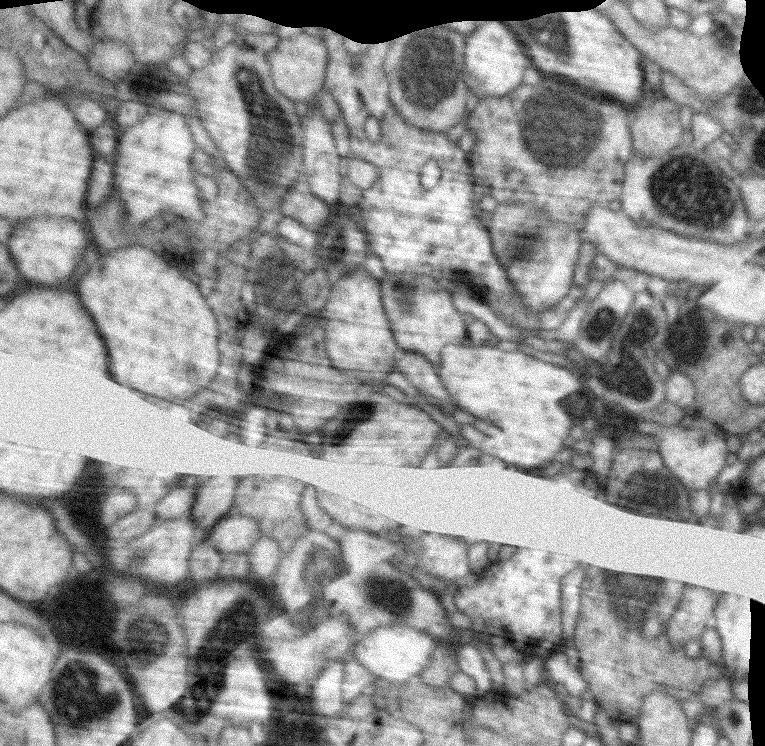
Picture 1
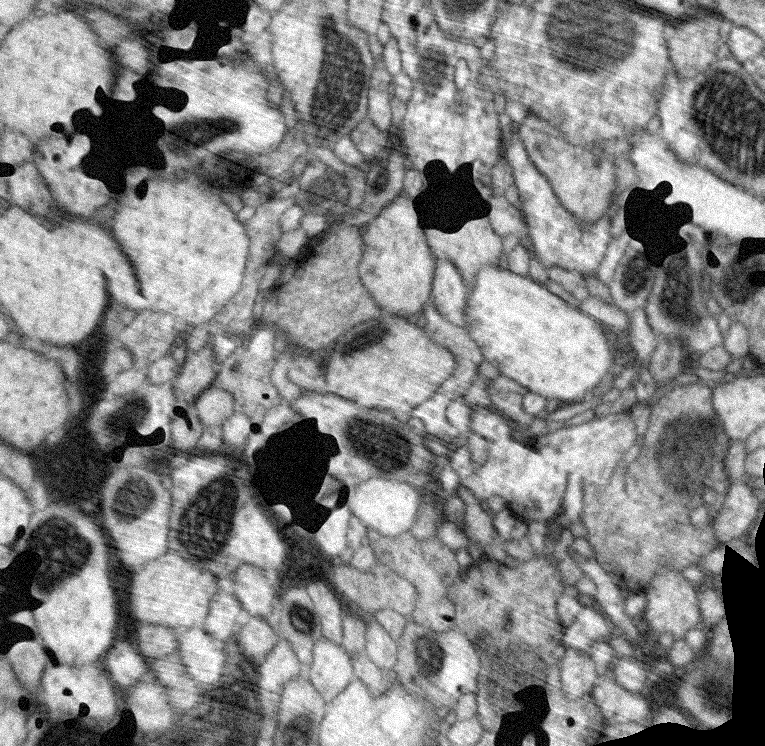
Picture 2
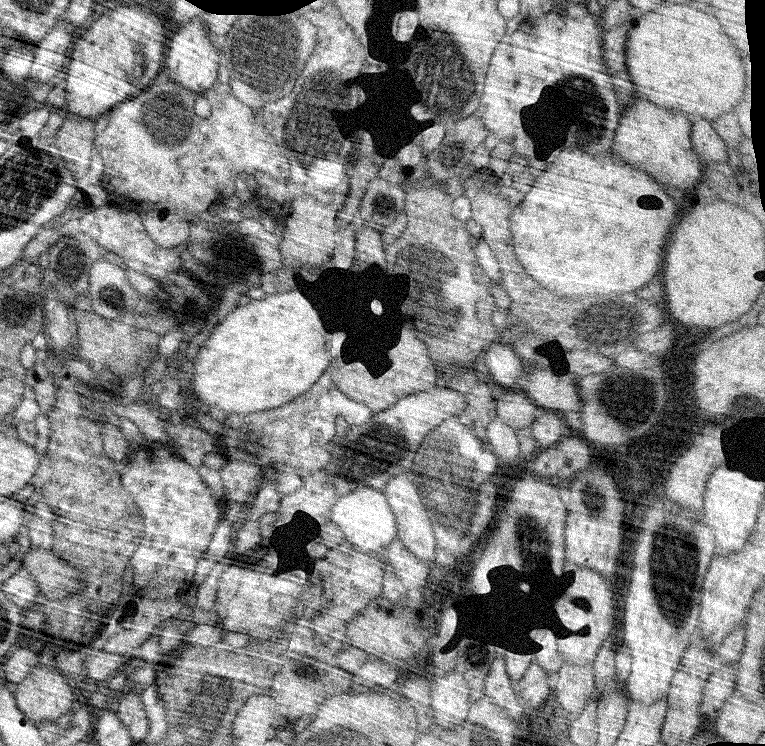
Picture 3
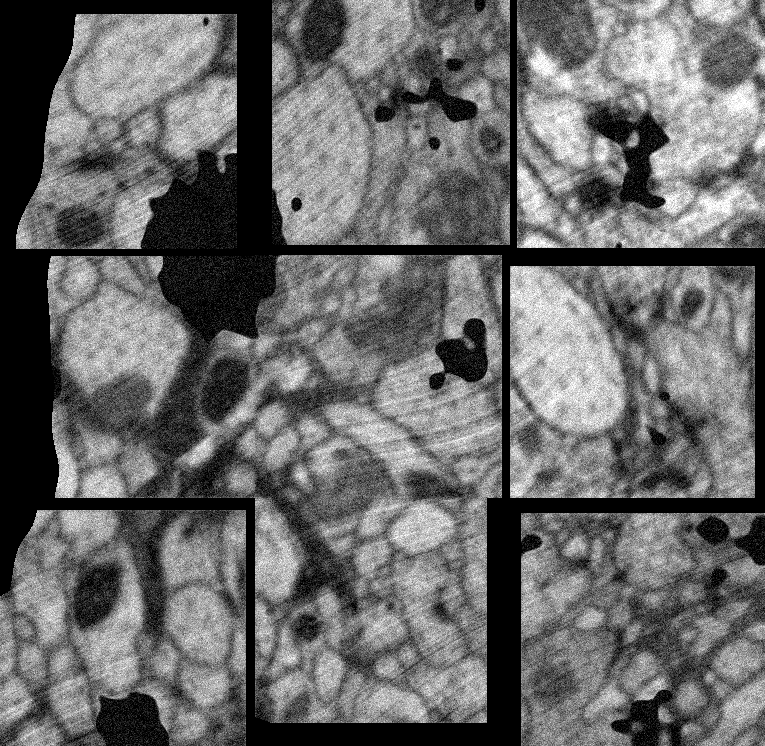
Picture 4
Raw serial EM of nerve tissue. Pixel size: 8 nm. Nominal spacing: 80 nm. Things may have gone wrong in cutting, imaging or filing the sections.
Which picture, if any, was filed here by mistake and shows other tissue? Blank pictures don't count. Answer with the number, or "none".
none

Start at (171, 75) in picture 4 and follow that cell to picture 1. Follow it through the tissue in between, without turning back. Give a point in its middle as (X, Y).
(37, 160)

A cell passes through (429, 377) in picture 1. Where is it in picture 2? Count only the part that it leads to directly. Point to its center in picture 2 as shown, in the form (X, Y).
(448, 291)

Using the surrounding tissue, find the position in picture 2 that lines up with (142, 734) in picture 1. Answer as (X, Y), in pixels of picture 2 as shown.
(152, 563)

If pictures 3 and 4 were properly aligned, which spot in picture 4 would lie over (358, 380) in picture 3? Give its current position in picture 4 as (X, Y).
(482, 431)

